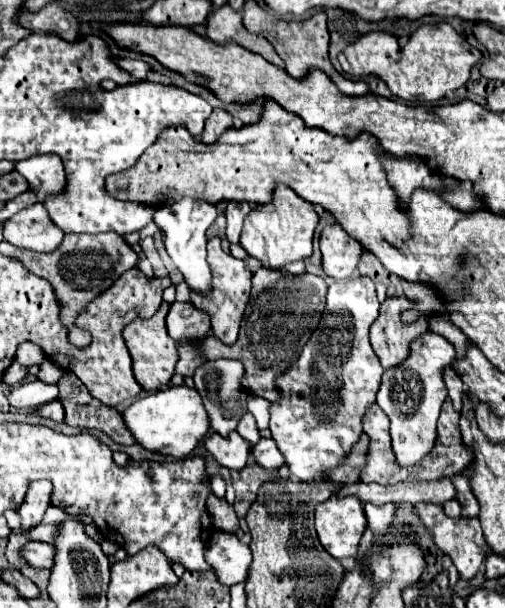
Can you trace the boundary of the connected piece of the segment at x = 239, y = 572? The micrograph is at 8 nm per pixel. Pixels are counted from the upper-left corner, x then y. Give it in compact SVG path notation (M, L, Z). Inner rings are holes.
M215 530L207 544L205 560L215 570L219 582L233 586L247 578L251 566L251 550L235 534Z

